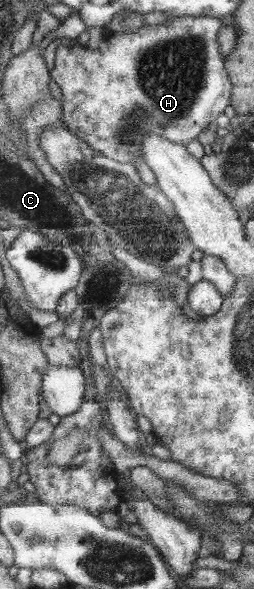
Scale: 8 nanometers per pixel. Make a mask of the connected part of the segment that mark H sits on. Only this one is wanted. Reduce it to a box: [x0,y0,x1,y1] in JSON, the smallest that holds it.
[51,16,233,162]

